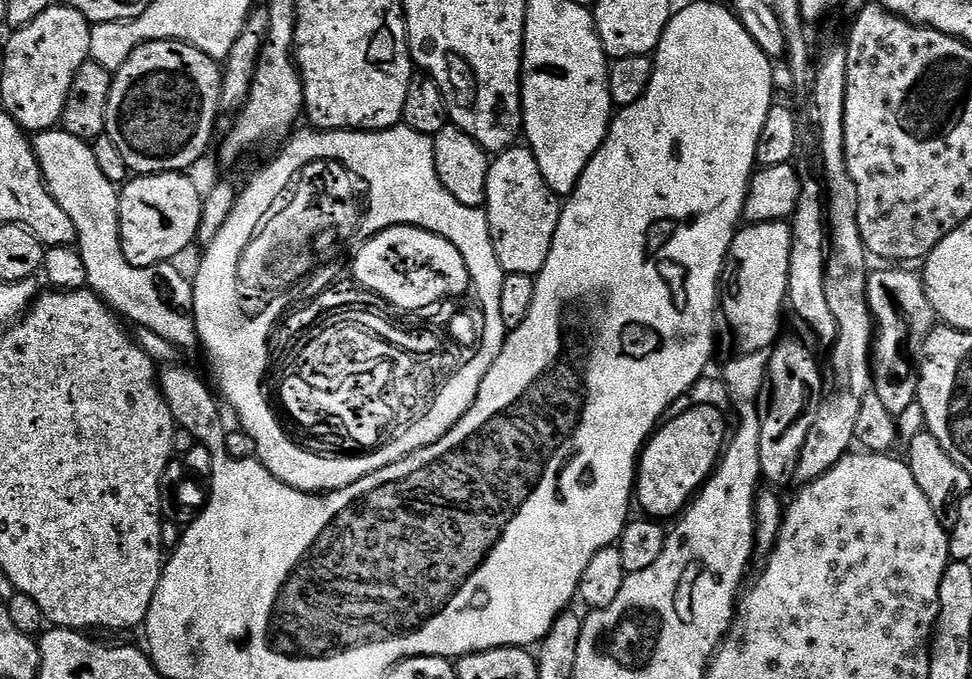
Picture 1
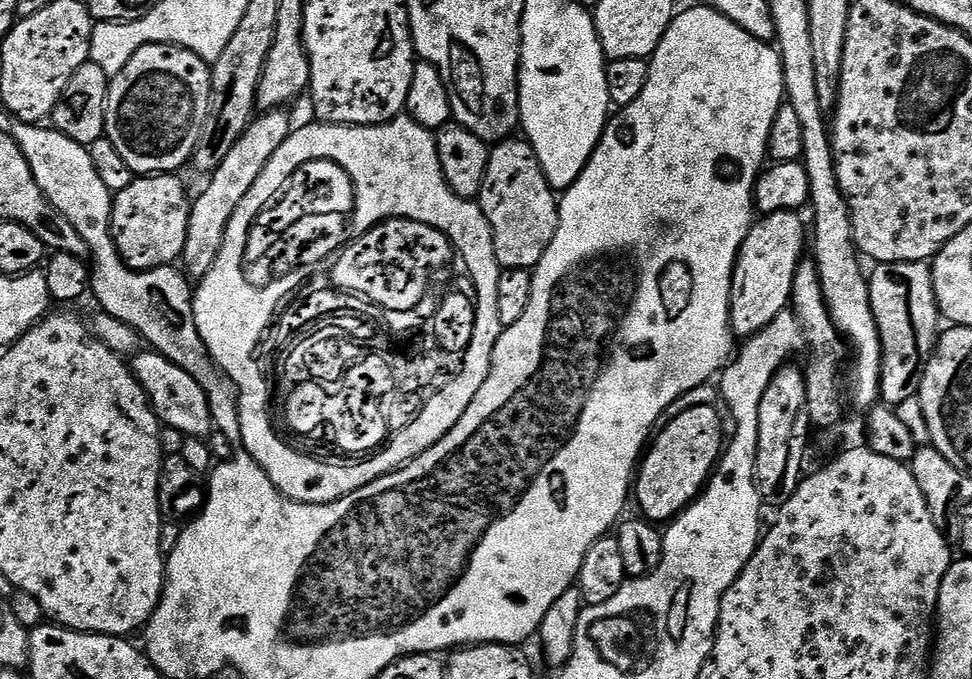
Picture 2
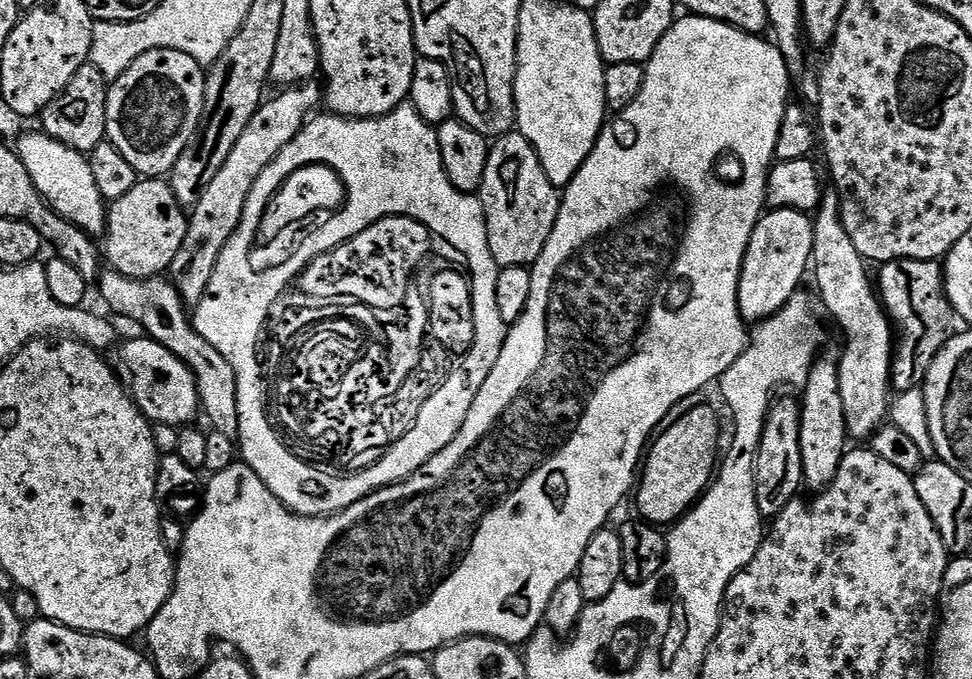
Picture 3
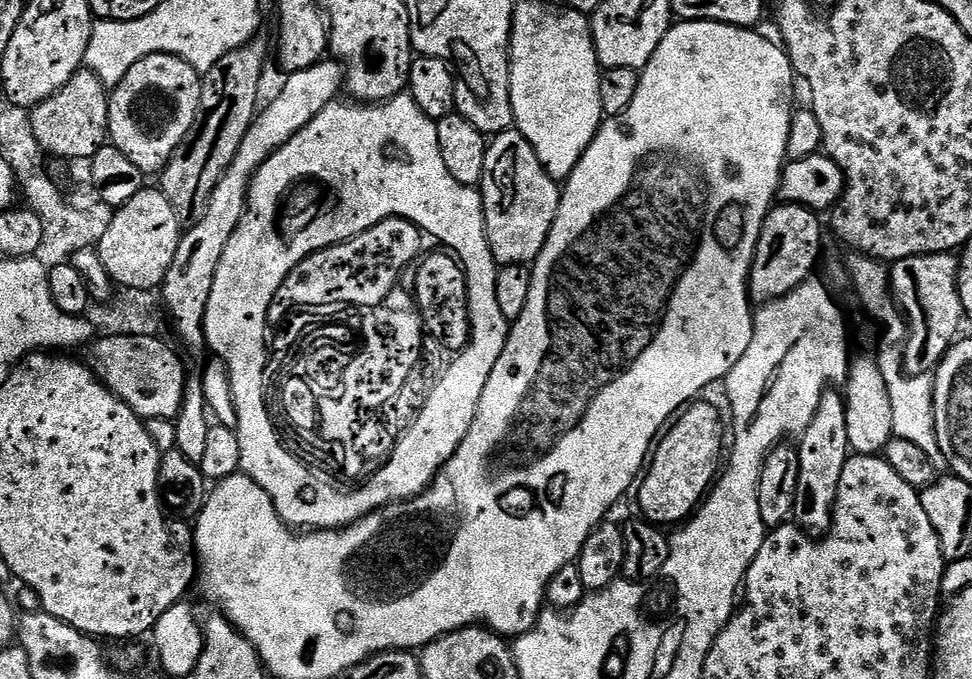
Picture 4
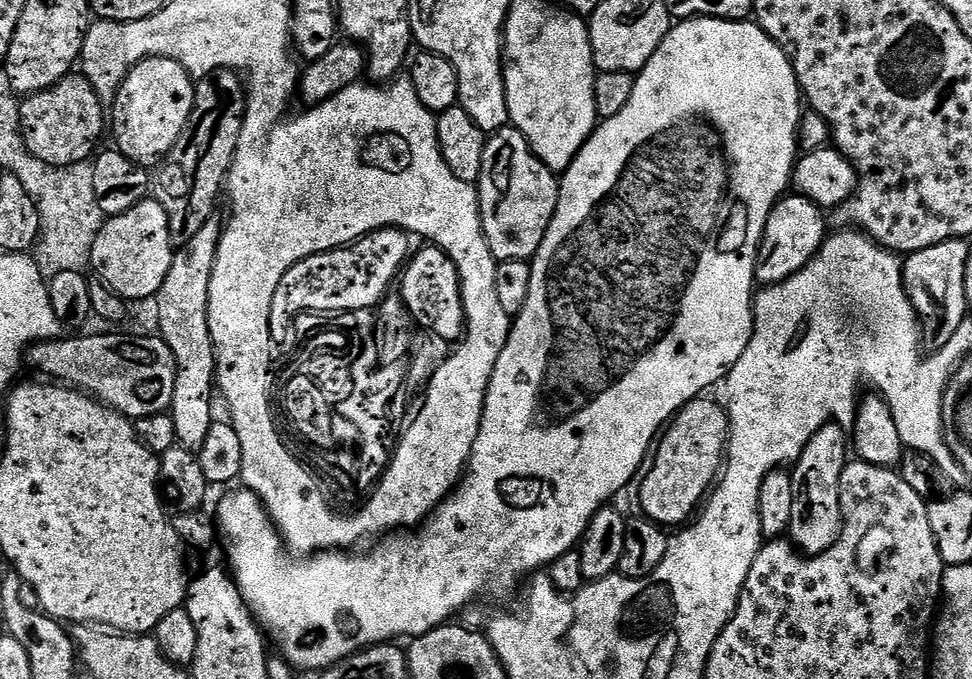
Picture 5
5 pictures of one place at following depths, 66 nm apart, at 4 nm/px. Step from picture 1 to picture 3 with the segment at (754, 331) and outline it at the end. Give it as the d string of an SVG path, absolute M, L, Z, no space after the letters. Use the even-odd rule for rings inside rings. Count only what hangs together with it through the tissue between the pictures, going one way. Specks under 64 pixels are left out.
M773 208L765 211L750 234L738 282L740 314L748 322L773 316L801 287L810 268L814 246L813 217L806 212Z

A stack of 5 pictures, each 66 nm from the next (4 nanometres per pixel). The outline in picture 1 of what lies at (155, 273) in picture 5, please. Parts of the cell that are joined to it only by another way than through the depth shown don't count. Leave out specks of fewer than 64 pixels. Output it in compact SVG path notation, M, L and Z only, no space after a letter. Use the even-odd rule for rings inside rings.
M158 172L140 174L129 179L119 189L120 197L120 232L122 254L130 266L152 267L155 264L175 261L179 252L184 252L197 239L200 231L200 219L204 209L204 196L196 189L194 181L184 172Z

